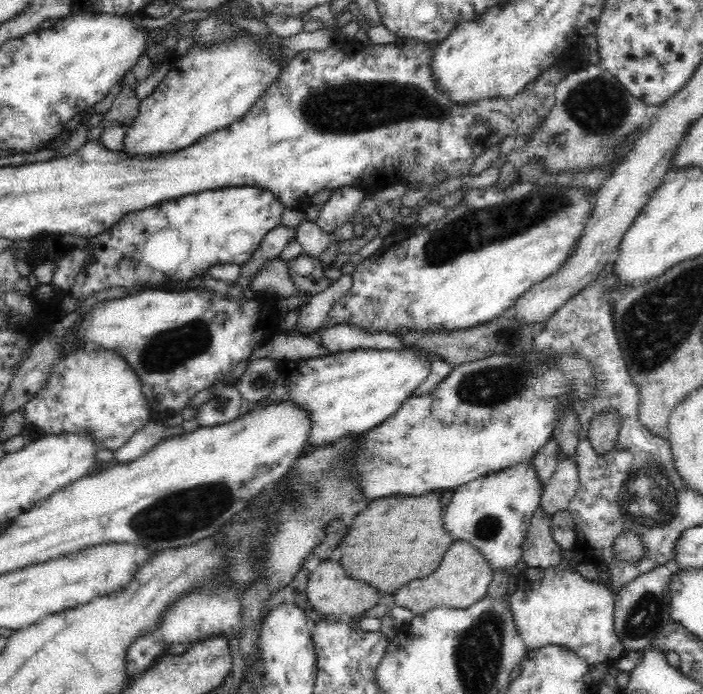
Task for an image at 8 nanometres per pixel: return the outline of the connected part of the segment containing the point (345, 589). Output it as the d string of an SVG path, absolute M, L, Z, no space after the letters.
M322 562L308 576L307 596L312 610L324 614L324 616L334 616L340 620L344 612L348 612L347 618L360 615L360 612L370 610L378 602L378 592L370 588L368 584L355 579L346 578L344 570L336 562Z

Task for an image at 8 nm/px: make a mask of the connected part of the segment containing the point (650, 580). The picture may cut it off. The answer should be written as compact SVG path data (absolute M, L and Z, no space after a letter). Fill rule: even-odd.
M658 565L652 569L652 572L641 574L616 592L613 614L614 632L622 641L622 658L628 652L644 651L646 646L660 633L663 626L671 621L667 589L672 576L672 572L665 565Z

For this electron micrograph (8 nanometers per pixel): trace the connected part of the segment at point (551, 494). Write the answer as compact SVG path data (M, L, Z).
M562 455L556 470L544 484L540 510L548 516L567 510L579 486L579 468L574 456Z

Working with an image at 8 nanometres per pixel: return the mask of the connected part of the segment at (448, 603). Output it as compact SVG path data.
M454 542L450 550L444 554L440 568L432 576L412 580L408 586L400 588L394 596L394 602L396 606L404 606L415 615L421 615L436 607L465 609L487 596L493 574L493 568L478 549L468 542Z

